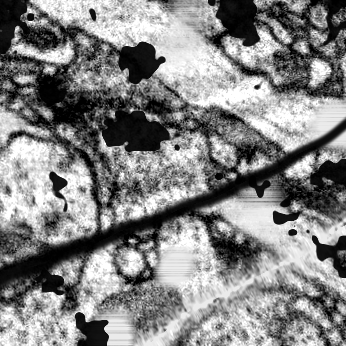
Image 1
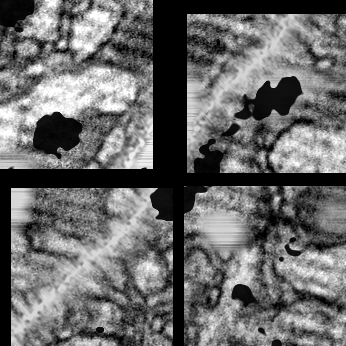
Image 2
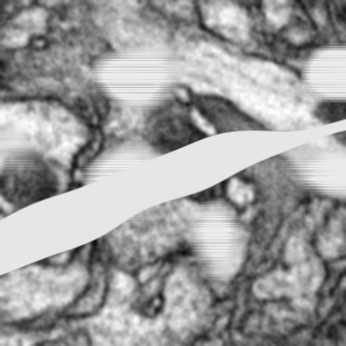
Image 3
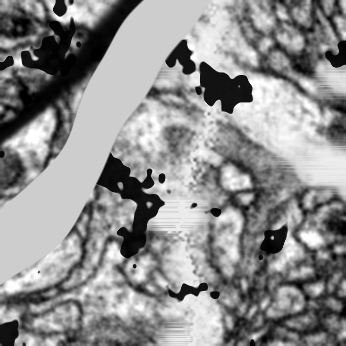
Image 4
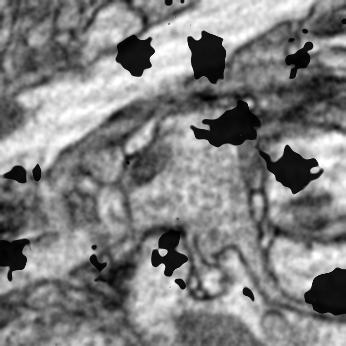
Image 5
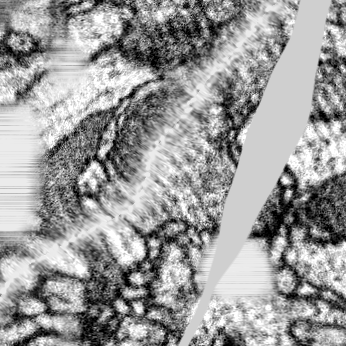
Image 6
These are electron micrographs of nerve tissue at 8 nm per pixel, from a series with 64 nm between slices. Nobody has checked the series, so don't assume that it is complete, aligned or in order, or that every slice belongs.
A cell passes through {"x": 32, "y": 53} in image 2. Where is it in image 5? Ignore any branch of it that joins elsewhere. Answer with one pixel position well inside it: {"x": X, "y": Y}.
{"x": 41, "y": 35}

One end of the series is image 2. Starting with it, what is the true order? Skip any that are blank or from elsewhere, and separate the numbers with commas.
2, 6, 3, 4, 5, 1

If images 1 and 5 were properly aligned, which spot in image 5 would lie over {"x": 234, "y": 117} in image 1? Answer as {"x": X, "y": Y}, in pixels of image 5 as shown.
{"x": 129, "y": 103}

